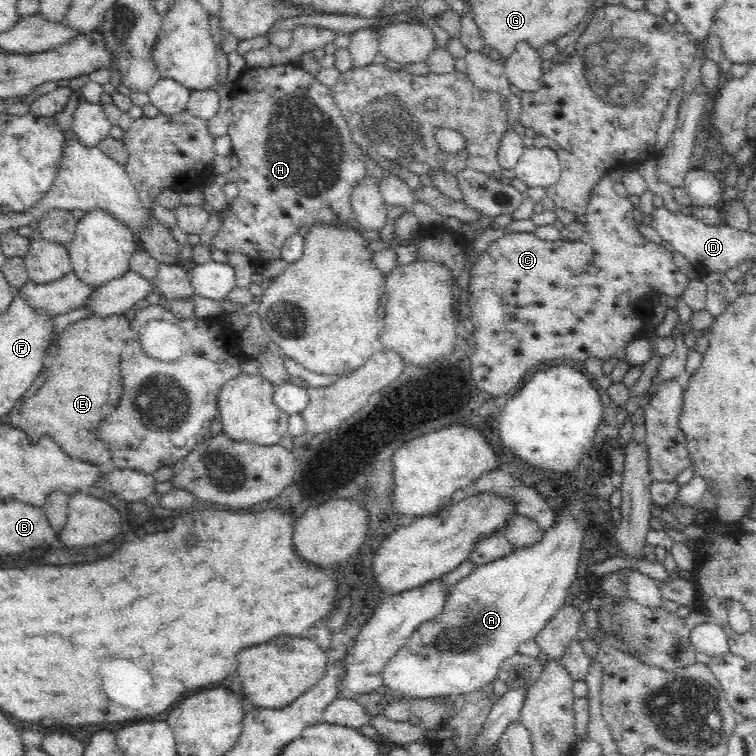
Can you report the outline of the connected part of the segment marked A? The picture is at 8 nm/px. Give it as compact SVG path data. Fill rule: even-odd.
M585 497L576 498L572 504L564 506L566 510L560 514L556 513L556 522L544 532L544 538L540 542L536 542L534 546L528 546L528 548L515 549L512 554L504 555L502 558L496 558L488 564L477 565L476 570L462 578L458 584L450 586L449 593L449 602L446 602L444 605L444 610L428 620L428 622L422 622L414 632L410 635L410 638L404 643L404 646L400 647L400 650L386 663L386 666L382 671L383 685L390 690L396 690L397 693L401 693L406 698L428 698L428 697L439 697L439 696L451 696L452 698L466 694L476 689L479 689L481 686L492 683L493 680L498 678L497 672L500 666L500 663L511 656L514 656L518 652L519 644L526 642L527 640L533 639L543 628L544 625L560 610L565 604L565 597L567 597L568 589L571 588L572 583L581 576L582 564L583 561L580 558L582 554L582 539L584 538L585 528L588 525L587 512L585 509L587 501Z

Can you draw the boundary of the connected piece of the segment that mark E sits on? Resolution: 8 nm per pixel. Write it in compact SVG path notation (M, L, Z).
M124 314L112 315L108 318L97 318L97 316L94 315L86 318L85 320L71 323L63 330L58 342L60 348L58 348L57 354L51 358L47 364L47 371L45 372L46 382L44 382L44 386L39 388L39 390L30 398L28 398L21 406L18 423L22 425L23 431L27 434L30 440L35 441L42 435L50 435L50 437L56 441L56 444L60 446L60 449L72 458L95 464L102 471L108 471L110 468L113 469L115 467L112 457L108 453L108 447L104 445L104 442L101 442L96 438L96 430L94 430L94 428L98 426L98 422L100 422L100 420L102 420L106 414L110 414L110 410L114 410L114 408L116 408L116 404L118 404L118 400L120 400L120 396L122 396L122 386L124 386L124 380L122 380L122 370L120 370L120 362L122 362L122 350L124 350L127 344L130 344L130 348L132 348L132 342L134 342L134 338L137 338L138 336L137 332L139 332L139 327L135 325L131 328L130 320L127 320Z

